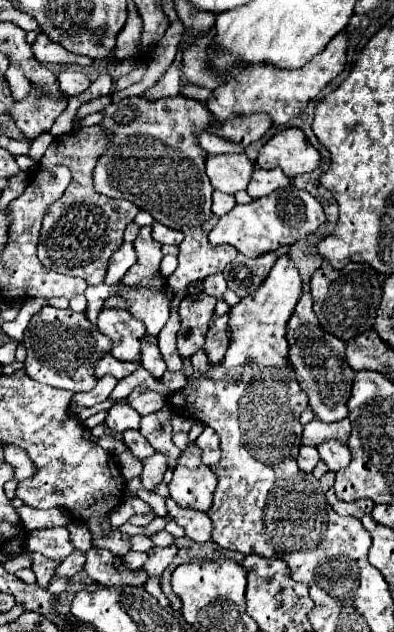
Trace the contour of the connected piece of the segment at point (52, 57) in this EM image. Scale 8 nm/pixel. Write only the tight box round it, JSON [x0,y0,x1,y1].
[33,33,93,65]

